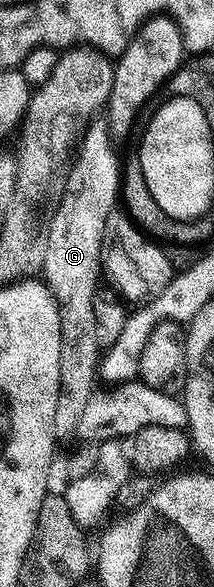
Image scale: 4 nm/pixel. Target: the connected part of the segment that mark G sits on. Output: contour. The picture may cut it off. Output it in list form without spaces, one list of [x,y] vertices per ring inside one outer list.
[[[101,121],[91,122],[82,140],[78,144],[74,165],[70,167],[68,184],[64,188],[64,196],[56,208],[56,216],[52,216],[52,224],[48,232],[48,252],[44,252],[42,274],[50,295],[56,300],[60,312],[60,396],[56,400],[55,439],[62,440],[73,435],[80,424],[80,415],[88,400],[96,392],[94,378],[100,374],[100,347],[96,340],[96,308],[94,298],[100,289],[98,274],[103,273],[102,237],[106,231],[108,216],[120,202],[120,157],[114,151],[115,139]]]

